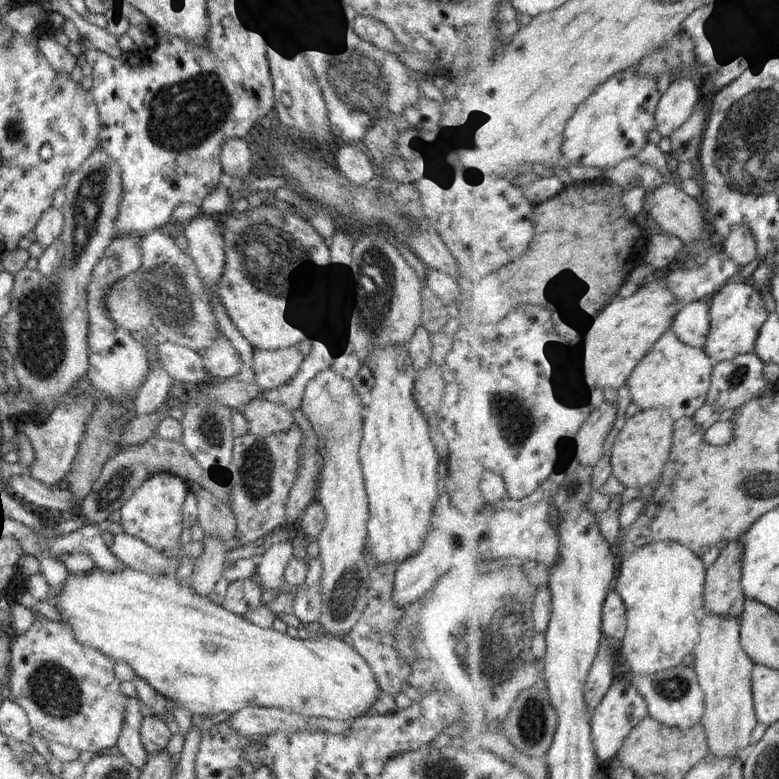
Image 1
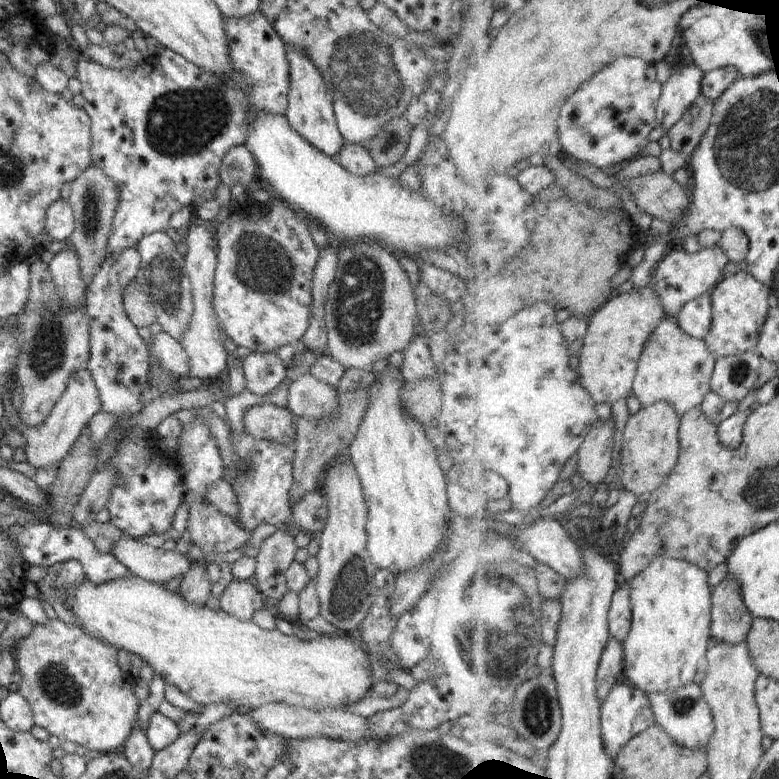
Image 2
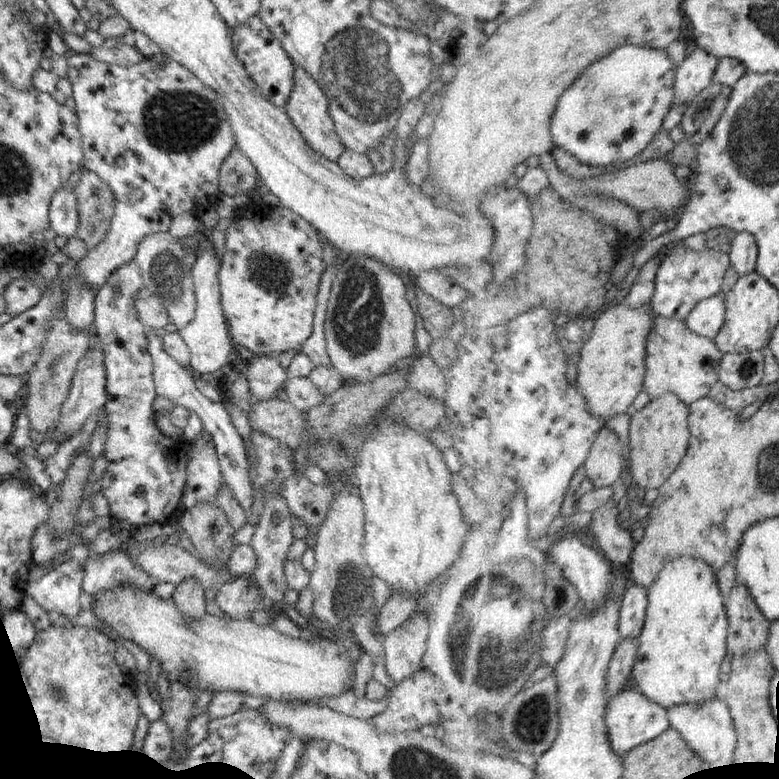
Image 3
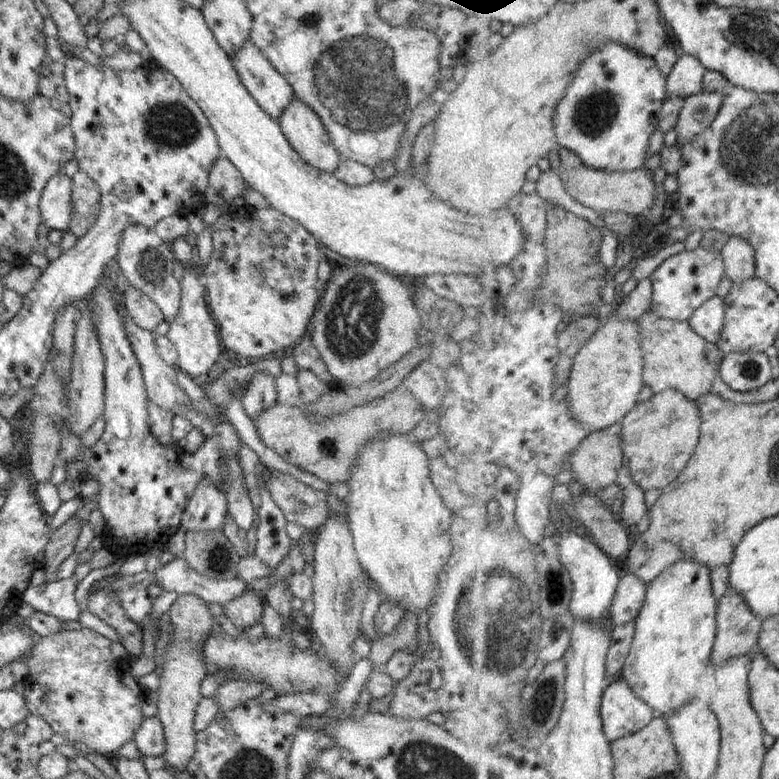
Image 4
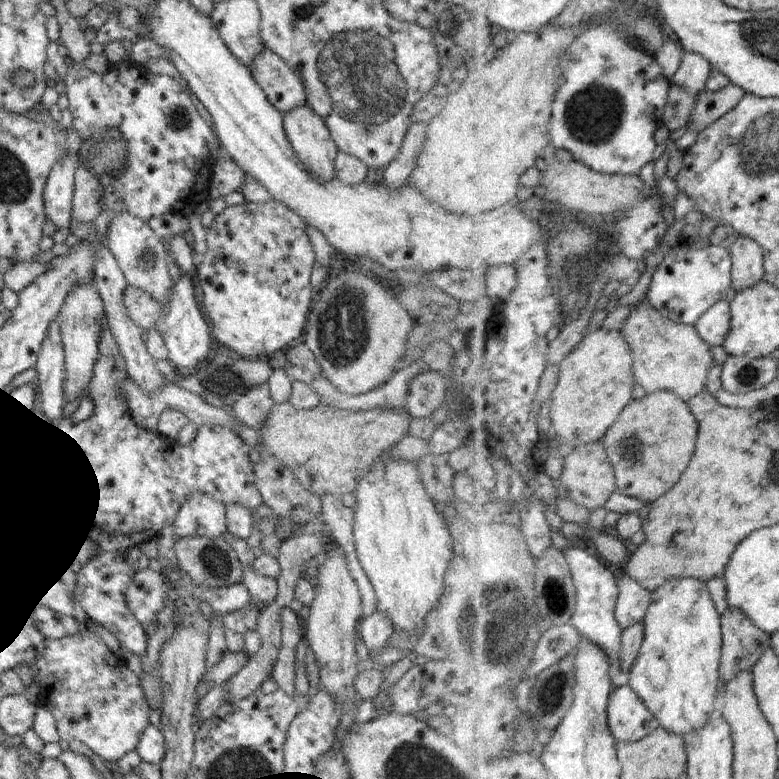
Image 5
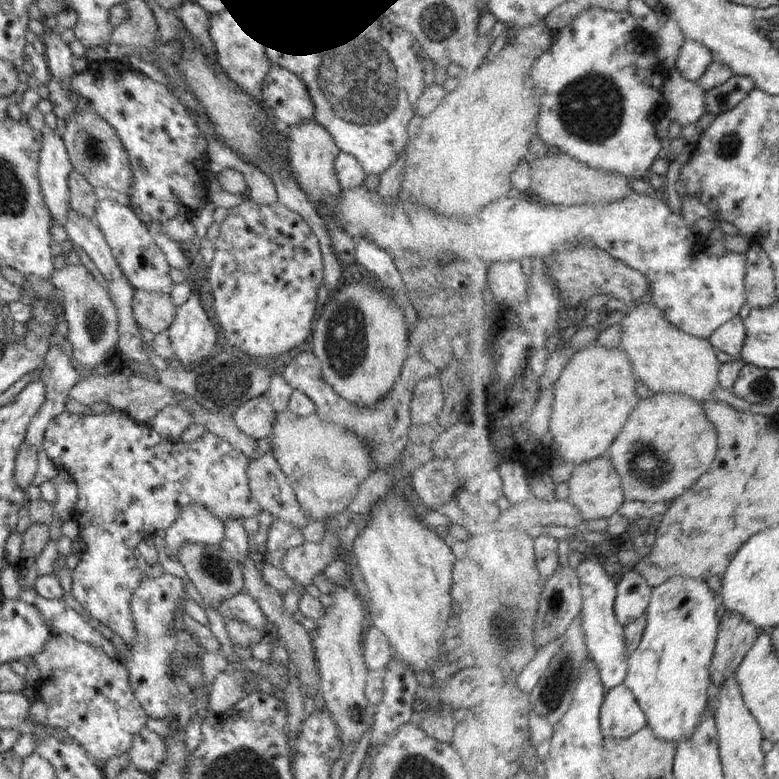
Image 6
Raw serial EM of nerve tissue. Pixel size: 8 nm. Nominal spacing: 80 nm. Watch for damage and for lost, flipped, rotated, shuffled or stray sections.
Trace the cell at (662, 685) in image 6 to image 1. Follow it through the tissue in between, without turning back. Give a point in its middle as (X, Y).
(665, 584)

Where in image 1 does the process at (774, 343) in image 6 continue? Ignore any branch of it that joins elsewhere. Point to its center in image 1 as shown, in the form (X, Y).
(739, 316)

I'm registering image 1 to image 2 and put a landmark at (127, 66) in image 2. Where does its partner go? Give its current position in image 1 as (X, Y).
(127, 54)

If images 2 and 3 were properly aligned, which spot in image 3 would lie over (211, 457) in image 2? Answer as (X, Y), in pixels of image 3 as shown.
(214, 448)

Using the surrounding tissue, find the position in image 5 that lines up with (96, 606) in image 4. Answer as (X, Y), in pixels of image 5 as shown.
(94, 602)

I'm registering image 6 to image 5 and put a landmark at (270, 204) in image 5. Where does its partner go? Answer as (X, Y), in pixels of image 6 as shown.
(277, 205)

